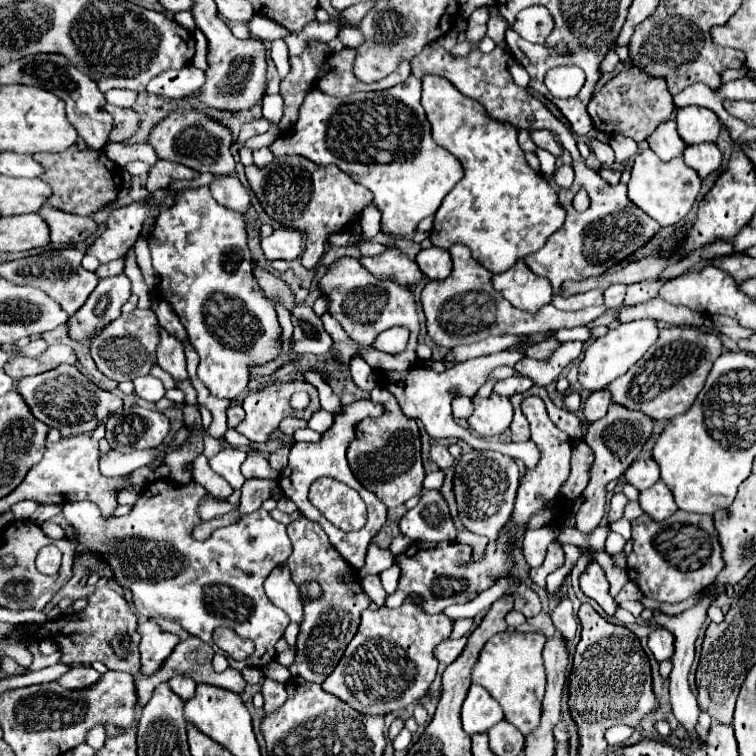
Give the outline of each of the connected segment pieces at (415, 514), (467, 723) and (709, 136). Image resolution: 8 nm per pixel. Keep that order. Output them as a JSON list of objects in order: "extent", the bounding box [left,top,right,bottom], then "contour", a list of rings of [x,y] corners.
[{"extent":[401,490,455,540],"contour":[[[429,490],[419,504],[401,518],[401,532],[411,540],[455,540],[455,526],[449,516],[447,502],[439,490]]]},{"extent":[463,684,503,734],"contour":[[[471,684],[469,694],[463,702],[463,730],[467,734],[487,732],[491,726],[503,720],[501,706],[491,698],[491,694],[479,684]]]},{"extent":[675,108,721,144],"contour":[[[681,108],[675,116],[679,136],[687,144],[703,144],[703,142],[717,142],[721,122],[709,108]]]}]

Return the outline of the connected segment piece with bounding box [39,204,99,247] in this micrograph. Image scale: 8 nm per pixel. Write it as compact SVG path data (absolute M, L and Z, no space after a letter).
M45 204L39 214L51 224L50 246L64 246L66 244L77 244L83 242L87 236L95 234L99 230L97 222L93 218L83 218L83 216L71 216L65 212L59 212L57 208L51 208Z

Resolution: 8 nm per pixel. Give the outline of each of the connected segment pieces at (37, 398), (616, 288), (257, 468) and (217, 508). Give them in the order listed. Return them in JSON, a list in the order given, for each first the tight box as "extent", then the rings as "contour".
[{"extent":[17,364,123,436],"contour":[[[67,364],[37,376],[21,378],[17,384],[17,392],[37,420],[41,420],[51,428],[57,428],[63,436],[73,436],[73,434],[77,436],[91,432],[123,406],[123,400],[119,396],[101,390],[87,376],[83,376],[77,366],[67,366]]]},{"extent":[605,284,627,308],"contour":[[[613,284],[611,288],[605,290],[605,304],[609,308],[615,308],[619,304],[623,304],[625,299],[627,286],[623,284]]]},{"extent":[241,452,277,478],"contour":[[[259,452],[247,456],[247,460],[241,466],[241,472],[245,478],[277,478],[277,472],[271,470],[267,458],[263,458],[263,454]]]},{"extent":[199,498,238,521],"contour":[[[205,498],[199,507],[199,515],[201,520],[208,521],[218,515],[223,515],[228,512],[238,510],[238,508],[238,505],[233,506],[227,501],[217,502],[212,498]]]}]

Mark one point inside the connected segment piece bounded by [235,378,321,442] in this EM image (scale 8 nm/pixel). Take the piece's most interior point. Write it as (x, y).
(265, 408)

